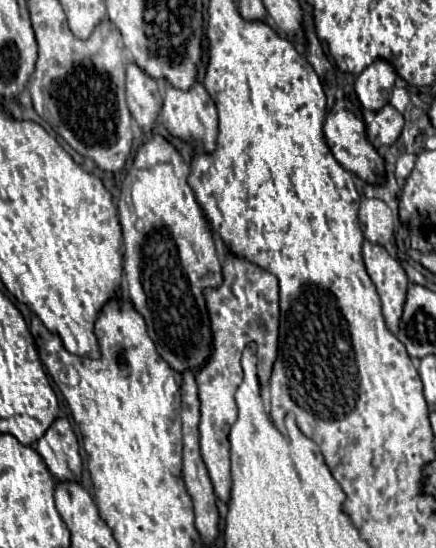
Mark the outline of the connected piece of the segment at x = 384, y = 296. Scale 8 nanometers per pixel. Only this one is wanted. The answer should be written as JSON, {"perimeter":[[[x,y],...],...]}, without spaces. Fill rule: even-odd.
{"perimeter":[[[368,240],[364,242],[364,264],[382,300],[382,314],[384,314],[386,326],[396,334],[402,308],[406,302],[406,288],[408,288],[406,272],[386,252],[386,248],[370,244]]]}

